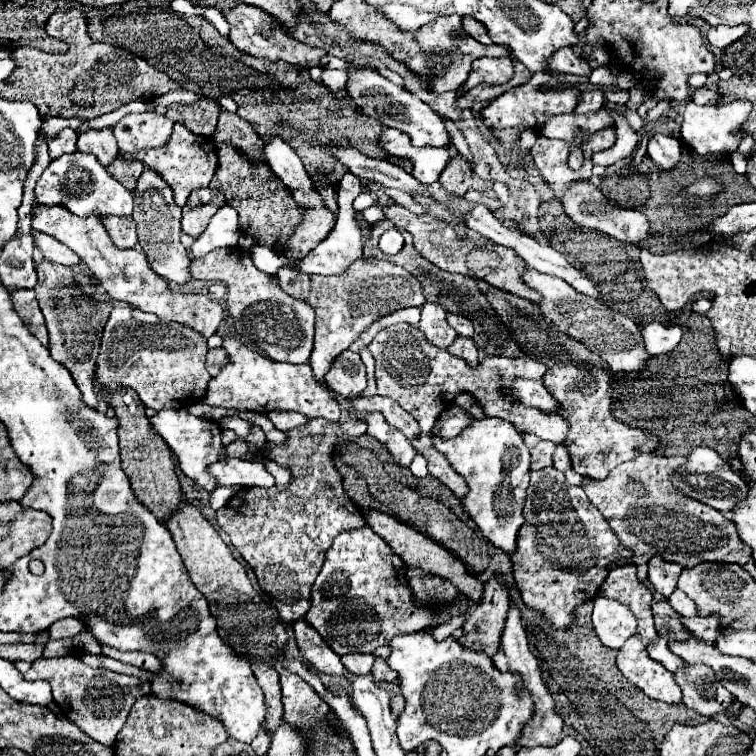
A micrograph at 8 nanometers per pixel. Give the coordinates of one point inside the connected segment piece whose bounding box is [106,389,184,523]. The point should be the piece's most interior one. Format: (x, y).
(146, 460)

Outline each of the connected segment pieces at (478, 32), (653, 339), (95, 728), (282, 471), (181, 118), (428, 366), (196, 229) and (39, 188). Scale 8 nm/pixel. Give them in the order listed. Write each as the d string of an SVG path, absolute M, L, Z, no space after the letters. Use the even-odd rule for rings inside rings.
M462 17L462 29L464 29L464 33L468 33L470 37L474 37L476 41L480 41L484 45L492 43L492 39L488 37L484 25L480 25L480 21L476 21L474 17Z
M658 321L644 325L640 333L644 339L644 349L652 357L674 353L682 339L682 329L678 325L662 325Z
M54 657L54 659L38 659L32 667L24 673L26 681L44 679L52 685L54 701L62 709L62 713L80 725L84 733L88 733L94 741L102 745L112 745L116 741L118 731L126 723L128 711L138 697L150 695L150 683L144 683L132 675L118 675L108 669L92 669L80 663L76 657Z
M264 461L264 467L270 471L270 475L274 475L276 485L280 485L280 487L288 487L288 483L290 483L292 475L290 475L290 471L288 471L286 467L276 465L274 461Z
M202 99L194 105L178 105L174 103L168 113L166 113L172 121L182 123L188 131L202 135L202 137L210 137L216 131L216 121L220 115L220 107L210 101L210 99Z
M406 323L392 325L380 331L368 345L372 357L376 359L376 387L378 395L394 399L404 411L408 411L420 425L422 431L430 433L438 415L454 403L458 393L470 393L474 401L484 409L486 417L500 417L510 421L518 431L534 433L540 439L560 445L568 433L568 423L558 415L544 415L542 411L522 405L514 391L512 381L522 379L542 379L546 367L528 355L522 357L486 357L480 365L470 367L462 359L448 353L448 349L438 349L430 345L424 335Z
M200 205L196 209L184 211L184 215L182 215L182 231L186 235L200 237L216 211L218 211L218 207L214 207L214 205Z
M78 151L54 159L36 181L34 195L38 205L48 205L48 207L64 205L64 209L68 209L70 213L78 217L132 215L132 203L134 203L132 193L124 185L120 185L116 179L112 179L108 171L96 161L96 157L92 157L90 153L78 153Z

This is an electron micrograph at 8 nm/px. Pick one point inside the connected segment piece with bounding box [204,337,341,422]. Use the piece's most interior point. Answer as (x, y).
(249, 381)

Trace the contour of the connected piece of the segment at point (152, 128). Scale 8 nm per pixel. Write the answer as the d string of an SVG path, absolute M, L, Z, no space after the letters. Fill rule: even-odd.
M154 111L130 113L122 117L114 127L114 137L122 153L138 153L142 149L160 147L172 133L172 121L166 115Z

